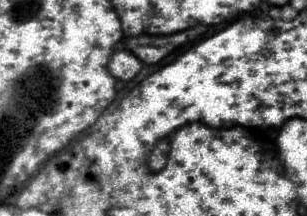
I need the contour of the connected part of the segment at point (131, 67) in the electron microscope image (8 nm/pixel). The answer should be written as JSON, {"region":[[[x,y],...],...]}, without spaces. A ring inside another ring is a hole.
{"region":[[[115,51],[111,55],[111,61],[107,65],[107,69],[111,71],[111,75],[119,81],[131,81],[139,69],[141,69],[141,61],[129,53],[129,51]]]}

